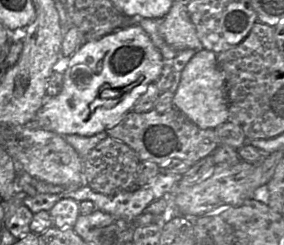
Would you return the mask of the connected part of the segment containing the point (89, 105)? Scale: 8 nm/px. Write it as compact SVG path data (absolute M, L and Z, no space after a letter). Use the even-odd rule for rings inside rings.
M138 24L119 29L102 38L82 43L72 54L66 65L62 66L62 89L54 97L46 98L43 106L37 111L40 127L58 135L77 134L94 136L114 127L147 90L150 83L156 82L161 75L164 59L154 46L145 30Z

